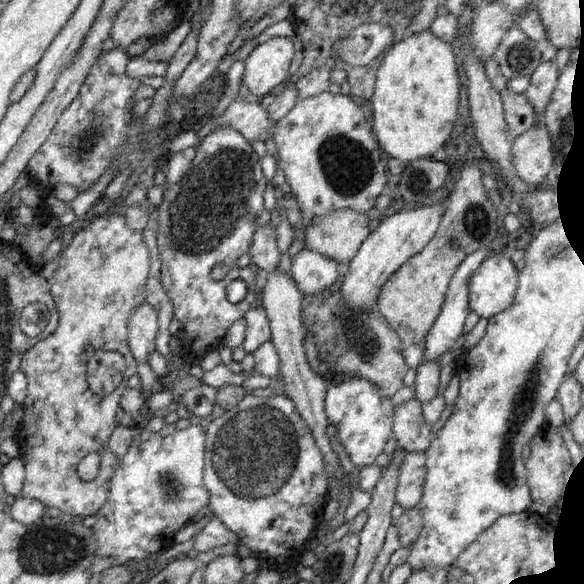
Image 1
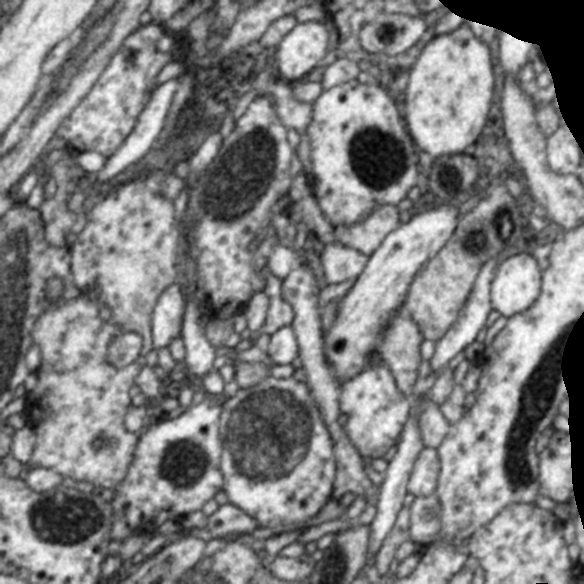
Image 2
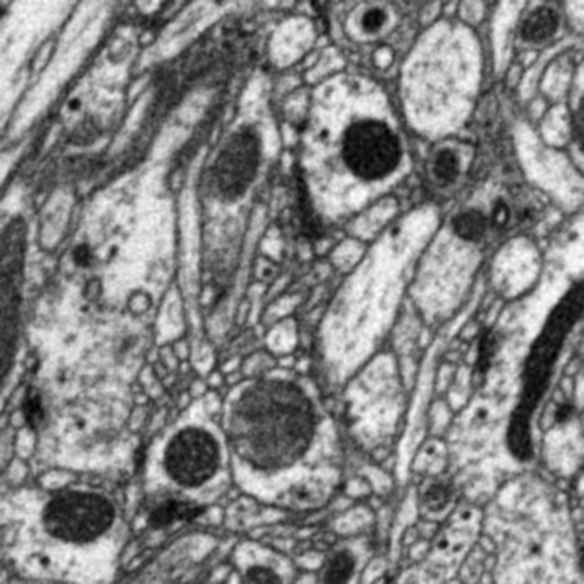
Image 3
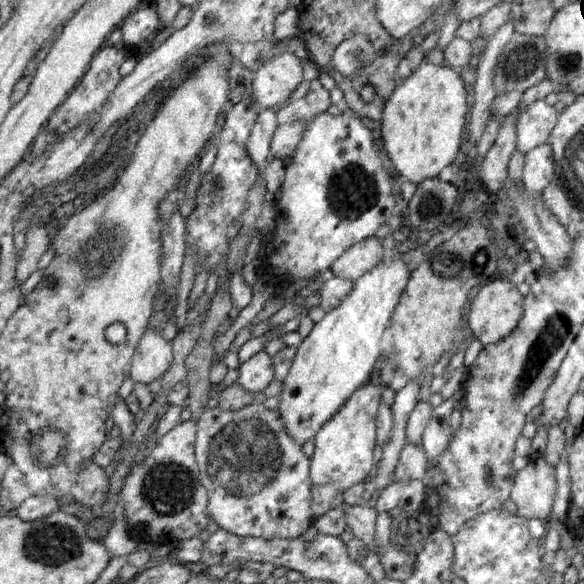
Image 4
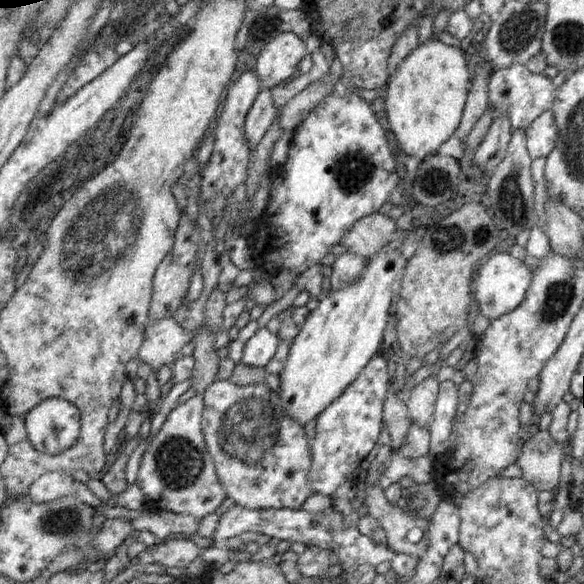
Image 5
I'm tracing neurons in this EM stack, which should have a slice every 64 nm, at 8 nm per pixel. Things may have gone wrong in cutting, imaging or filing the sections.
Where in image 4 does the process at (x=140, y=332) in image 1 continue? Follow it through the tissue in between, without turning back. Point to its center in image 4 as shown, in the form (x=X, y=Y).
(x=153, y=356)

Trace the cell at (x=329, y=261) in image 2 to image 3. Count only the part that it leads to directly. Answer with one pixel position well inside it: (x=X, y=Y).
(x=345, y=257)

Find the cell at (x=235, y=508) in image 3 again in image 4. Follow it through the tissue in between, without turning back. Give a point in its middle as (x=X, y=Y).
(x=325, y=559)

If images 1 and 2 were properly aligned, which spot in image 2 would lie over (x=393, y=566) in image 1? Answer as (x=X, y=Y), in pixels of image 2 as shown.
(x=401, y=554)

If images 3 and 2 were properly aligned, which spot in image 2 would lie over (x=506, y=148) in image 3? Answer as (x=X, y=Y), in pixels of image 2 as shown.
(x=513, y=170)

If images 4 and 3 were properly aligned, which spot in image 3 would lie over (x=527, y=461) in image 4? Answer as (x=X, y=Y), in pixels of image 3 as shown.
(x=553, y=421)

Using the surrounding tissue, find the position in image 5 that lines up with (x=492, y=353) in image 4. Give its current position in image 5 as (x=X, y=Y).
(x=497, y=323)

